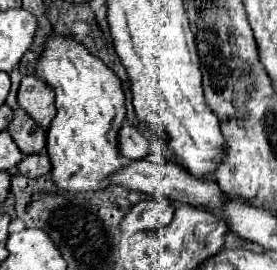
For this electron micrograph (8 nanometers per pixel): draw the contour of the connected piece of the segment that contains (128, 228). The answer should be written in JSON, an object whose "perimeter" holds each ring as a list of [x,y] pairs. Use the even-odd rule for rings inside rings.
{"perimeter":[[[144,199],[130,209],[130,213],[124,217],[120,227],[124,233],[130,233],[130,235],[144,229],[158,229],[160,223],[168,225],[172,221],[174,209],[176,209],[174,203],[168,199],[164,199],[162,203],[154,199]]]}

